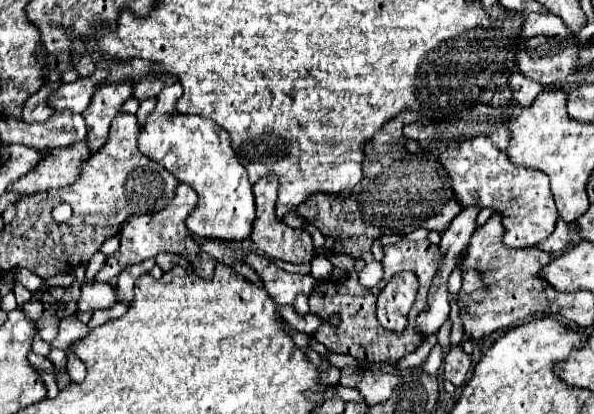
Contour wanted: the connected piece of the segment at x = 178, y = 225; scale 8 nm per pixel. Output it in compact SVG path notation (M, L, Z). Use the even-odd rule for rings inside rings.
M180 184L176 188L176 194L174 194L174 200L170 202L170 206L166 206L164 210L152 214L152 216L132 216L124 226L122 226L122 232L120 232L120 250L118 254L110 256L106 260L106 266L96 274L96 282L110 282L114 276L118 276L122 272L122 268L130 266L130 264L140 264L148 258L154 258L156 254L160 252L172 252L172 254L180 254L184 256L194 272L198 272L202 278L212 278L214 276L214 268L216 268L216 262L214 258L210 258L210 254L202 252L200 250L200 244L192 238L190 230L186 230L186 218L190 216L190 210L194 210L196 206L196 200L198 196L194 194L194 190L190 190L190 186L186 184Z

